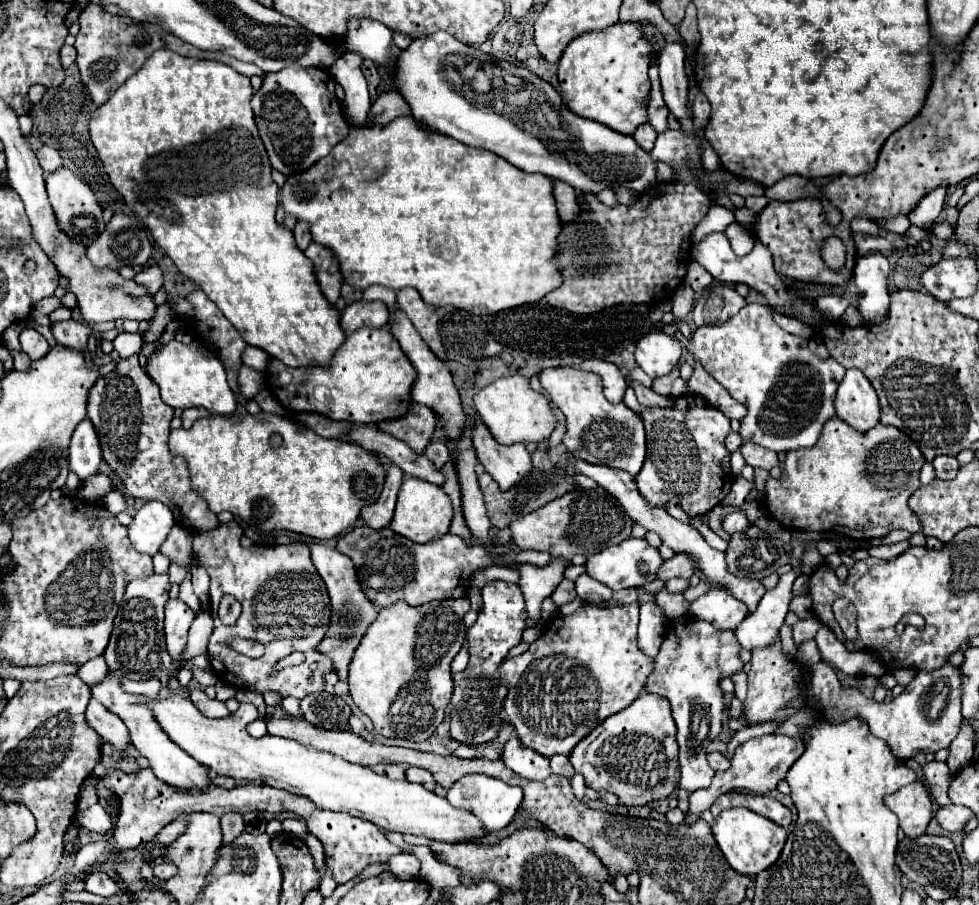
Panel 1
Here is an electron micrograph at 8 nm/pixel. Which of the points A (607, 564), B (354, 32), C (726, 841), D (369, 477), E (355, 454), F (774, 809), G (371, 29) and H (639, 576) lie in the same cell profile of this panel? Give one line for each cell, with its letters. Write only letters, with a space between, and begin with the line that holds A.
A H
B G
C
D E
F

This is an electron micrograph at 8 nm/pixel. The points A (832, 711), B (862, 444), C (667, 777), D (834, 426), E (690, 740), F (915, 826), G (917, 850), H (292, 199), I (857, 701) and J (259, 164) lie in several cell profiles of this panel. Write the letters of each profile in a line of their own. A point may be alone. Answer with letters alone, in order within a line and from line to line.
A I
B D
C
E
F
G
H
J

